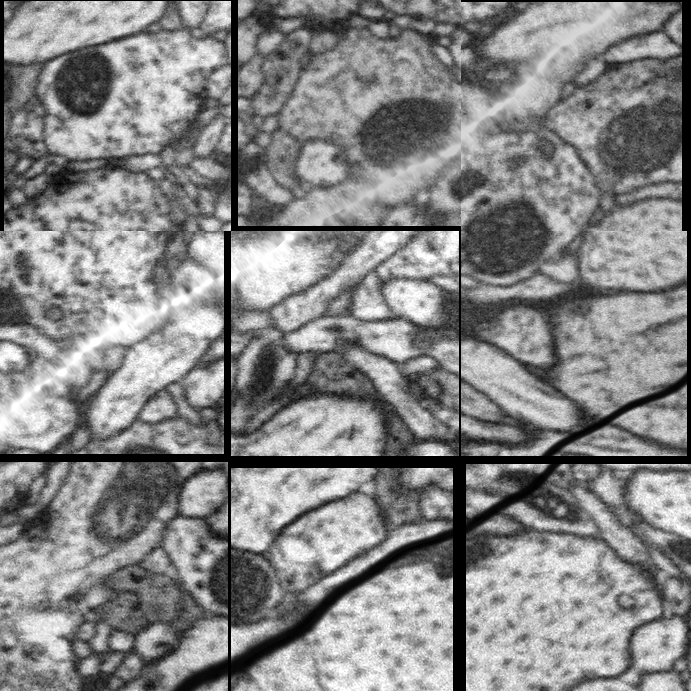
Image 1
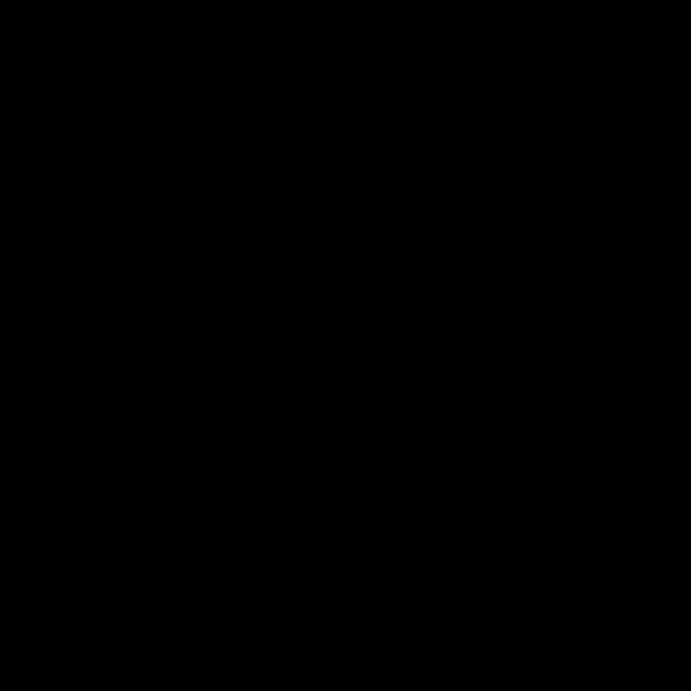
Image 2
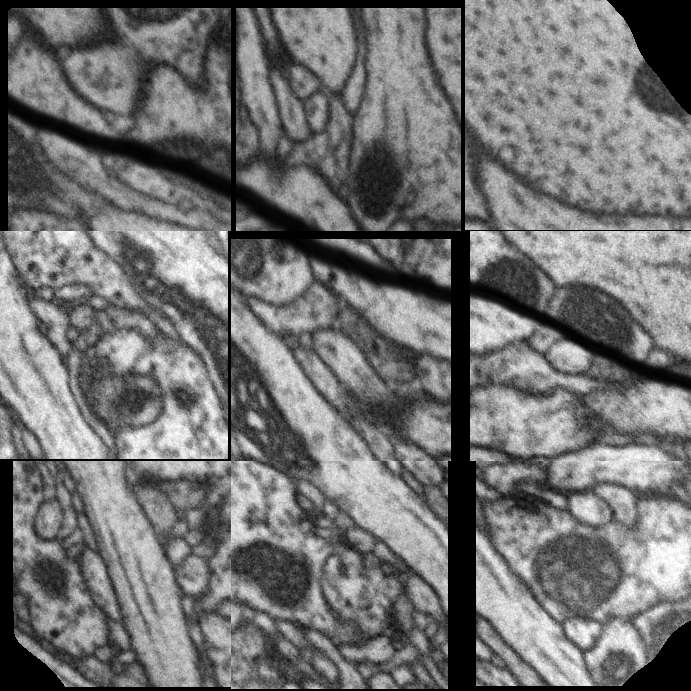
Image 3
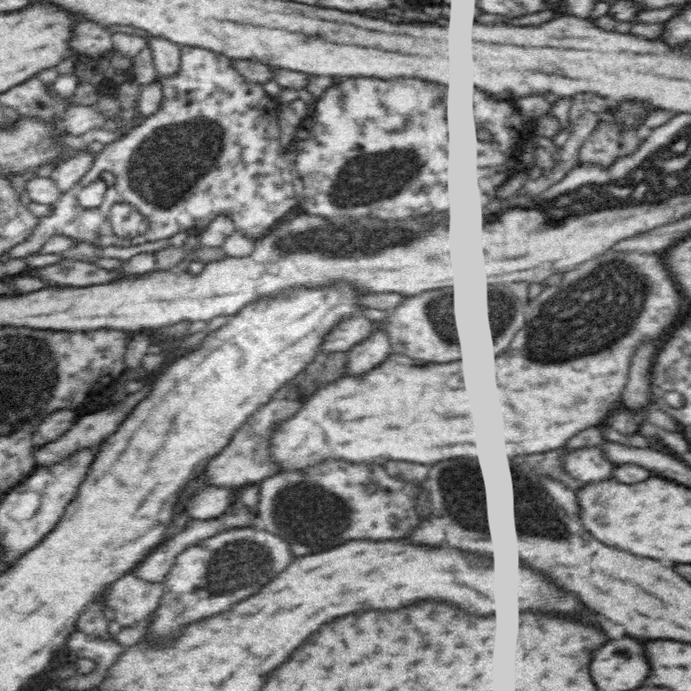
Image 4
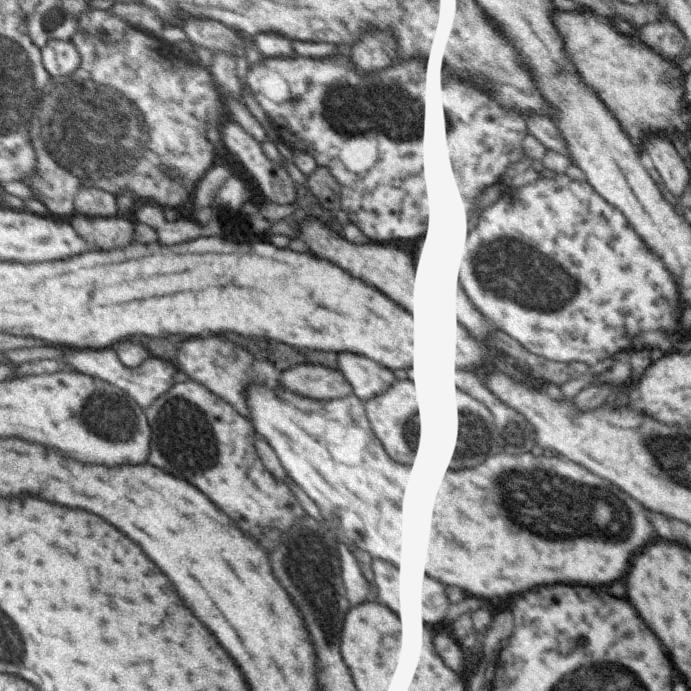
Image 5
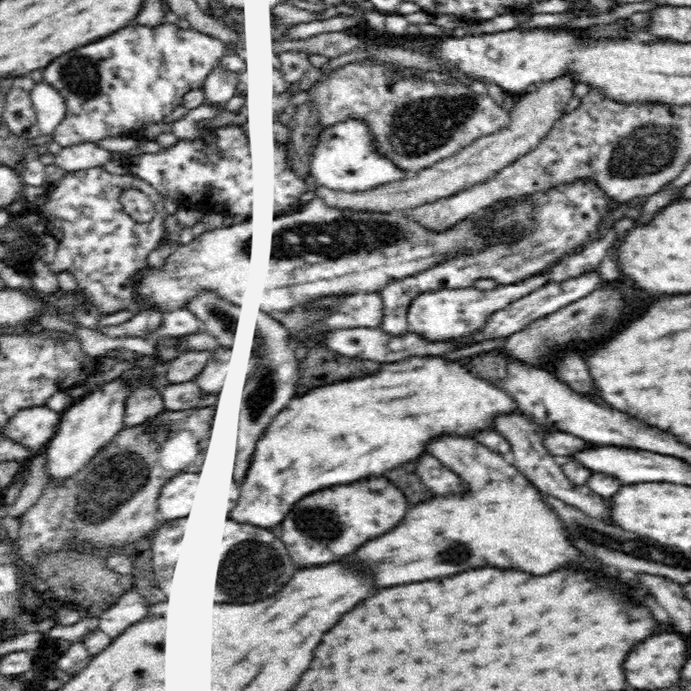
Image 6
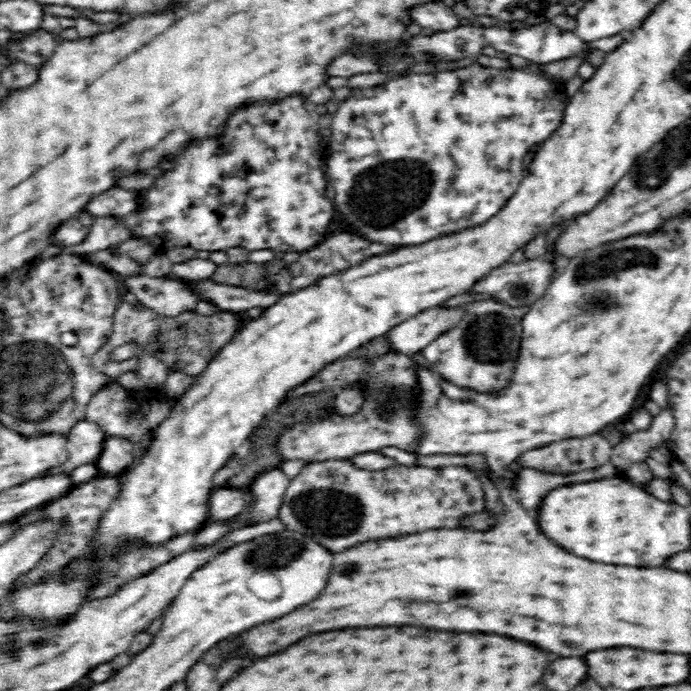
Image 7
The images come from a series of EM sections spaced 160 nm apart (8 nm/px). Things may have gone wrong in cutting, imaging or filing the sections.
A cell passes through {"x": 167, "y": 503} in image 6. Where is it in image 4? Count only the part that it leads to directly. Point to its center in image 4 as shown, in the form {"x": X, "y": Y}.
{"x": 210, "y": 503}

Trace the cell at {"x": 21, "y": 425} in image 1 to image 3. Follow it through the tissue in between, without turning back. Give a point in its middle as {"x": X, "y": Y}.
{"x": 586, "y": 506}

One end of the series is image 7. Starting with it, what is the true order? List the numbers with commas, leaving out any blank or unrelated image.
7, 5, 4, 3, 6, 1

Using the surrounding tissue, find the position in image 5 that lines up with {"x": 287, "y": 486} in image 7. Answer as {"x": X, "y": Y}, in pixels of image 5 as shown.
{"x": 184, "y": 393}

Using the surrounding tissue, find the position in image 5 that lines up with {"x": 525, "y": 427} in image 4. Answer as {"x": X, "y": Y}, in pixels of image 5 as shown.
{"x": 379, "y": 523}

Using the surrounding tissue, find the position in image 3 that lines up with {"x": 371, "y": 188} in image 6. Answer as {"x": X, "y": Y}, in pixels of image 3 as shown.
{"x": 208, "y": 413}

